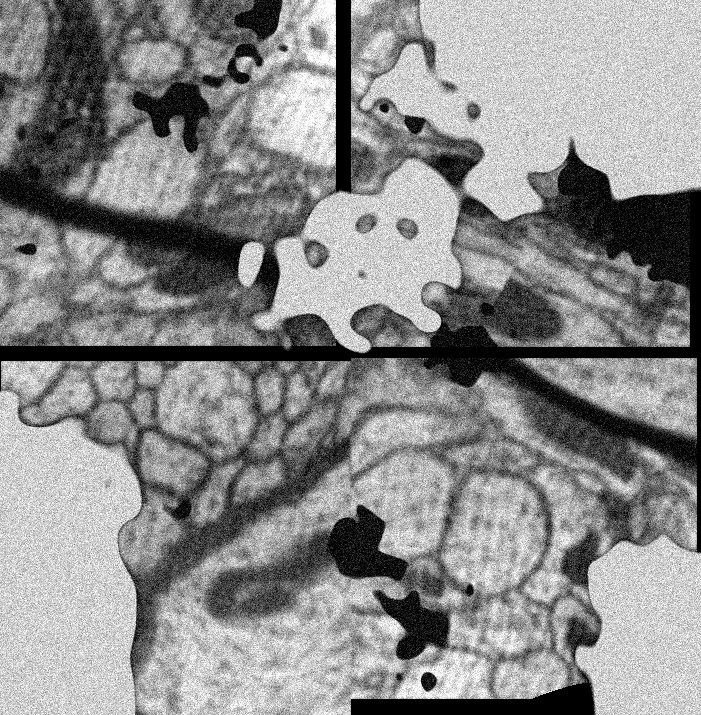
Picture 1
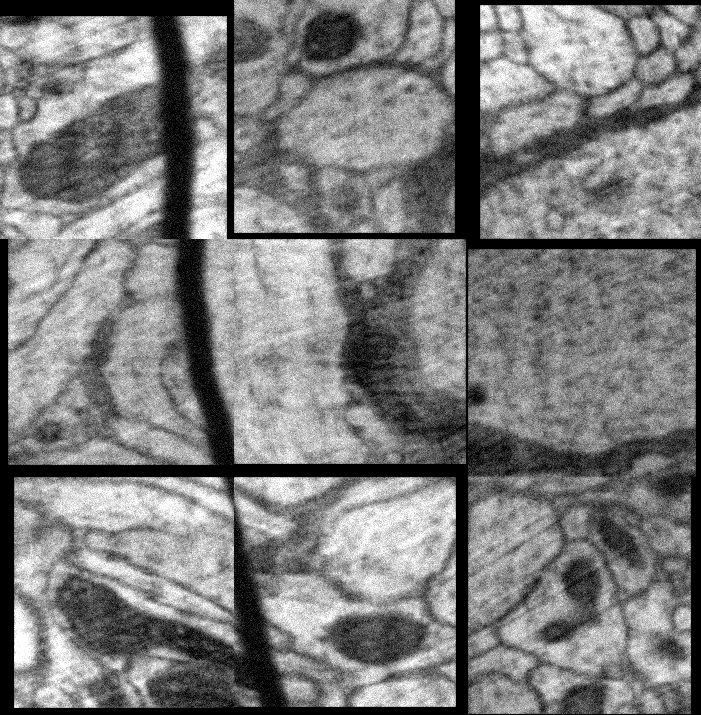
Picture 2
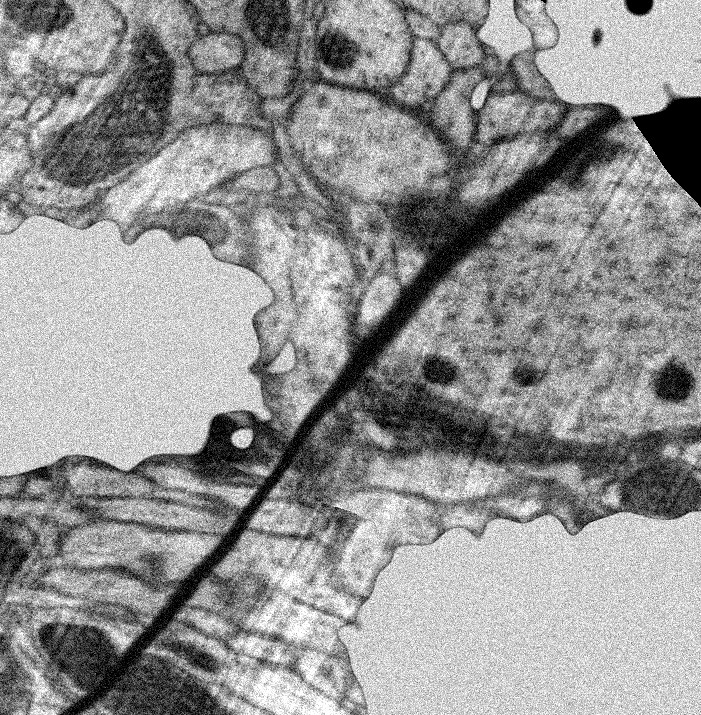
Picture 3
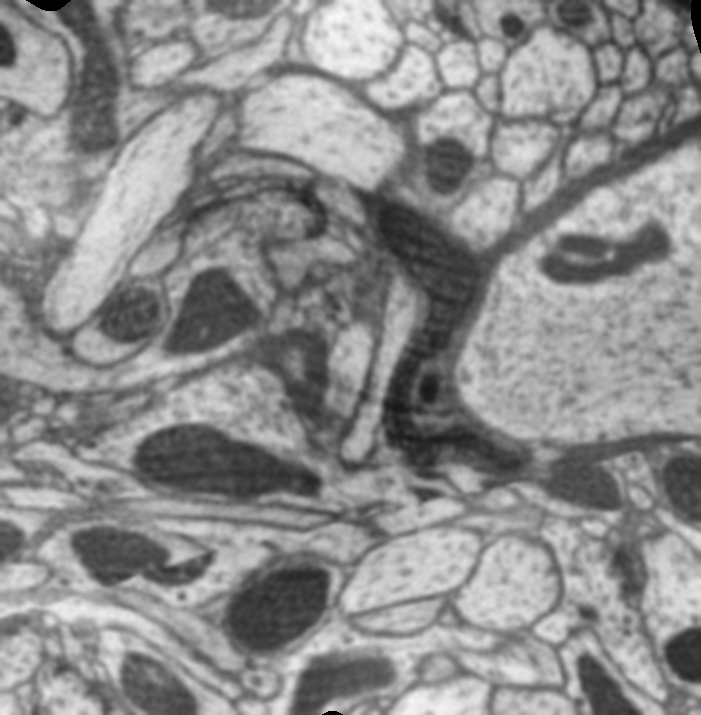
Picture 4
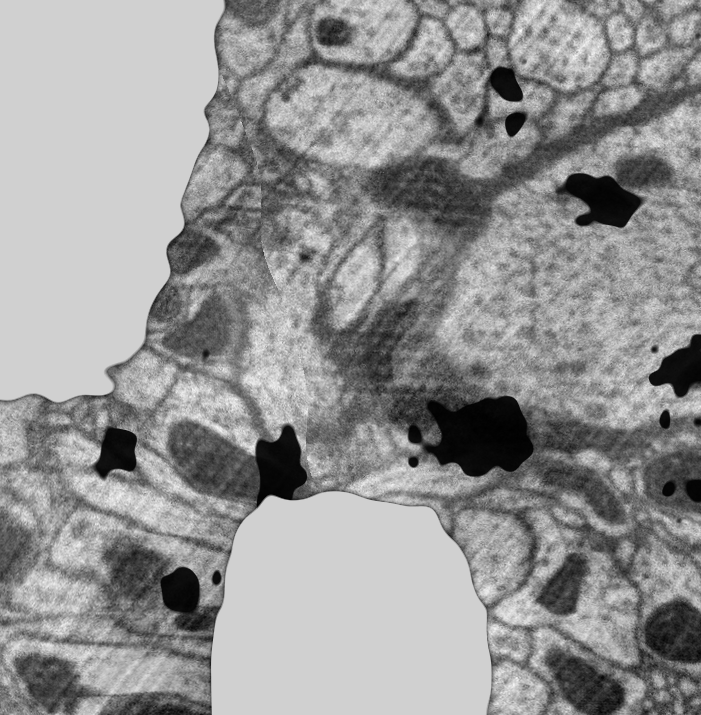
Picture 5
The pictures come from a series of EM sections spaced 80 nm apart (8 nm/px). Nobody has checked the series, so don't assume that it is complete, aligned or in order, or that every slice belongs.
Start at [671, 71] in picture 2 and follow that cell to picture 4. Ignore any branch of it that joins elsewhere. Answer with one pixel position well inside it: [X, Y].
[605, 108]

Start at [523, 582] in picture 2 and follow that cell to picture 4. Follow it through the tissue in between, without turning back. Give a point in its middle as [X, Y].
[518, 578]

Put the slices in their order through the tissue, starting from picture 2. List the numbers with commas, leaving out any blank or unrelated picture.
2, 3, 5, 1, 4

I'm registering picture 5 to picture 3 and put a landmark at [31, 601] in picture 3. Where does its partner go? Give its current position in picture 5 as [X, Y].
[7, 617]

